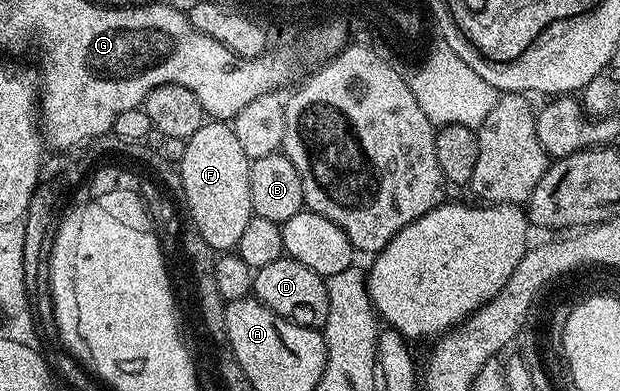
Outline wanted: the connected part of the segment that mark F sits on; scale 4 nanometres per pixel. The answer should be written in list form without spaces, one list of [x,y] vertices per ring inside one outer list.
[[[218,119],[208,120],[193,135],[186,138],[185,155],[177,162],[179,181],[183,184],[183,197],[187,200],[187,209],[191,212],[190,224],[199,232],[201,239],[209,243],[209,247],[216,251],[234,250],[235,244],[245,232],[245,226],[253,216],[251,200],[249,199],[249,171],[251,158],[245,155],[237,135],[233,135],[230,124]]]

